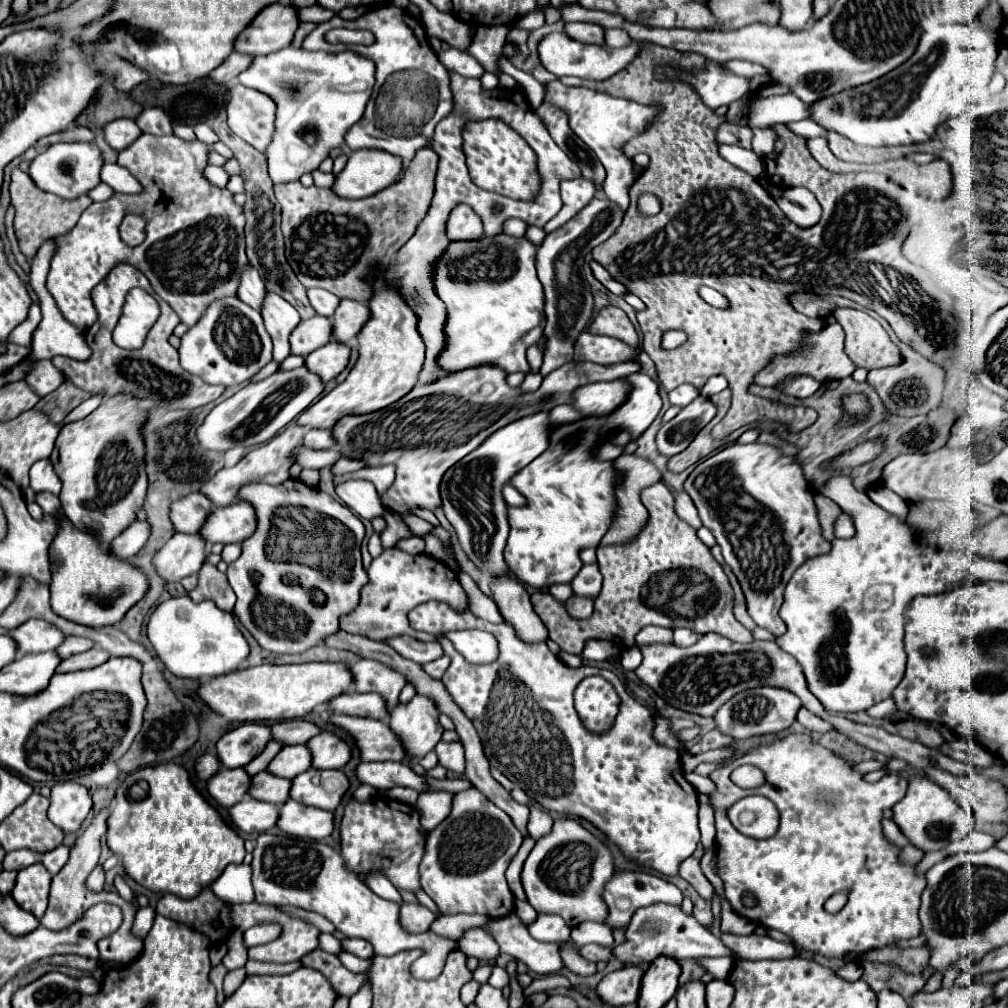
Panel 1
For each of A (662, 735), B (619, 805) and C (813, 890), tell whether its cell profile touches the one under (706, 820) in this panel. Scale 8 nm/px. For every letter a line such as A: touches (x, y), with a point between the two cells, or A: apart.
A: apart
B: touches (697, 822)
C: touches (714, 823)

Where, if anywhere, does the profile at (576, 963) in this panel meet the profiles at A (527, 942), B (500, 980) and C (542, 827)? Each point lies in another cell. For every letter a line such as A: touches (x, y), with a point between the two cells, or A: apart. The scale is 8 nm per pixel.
A: touches (560, 955)
B: apart
C: apart

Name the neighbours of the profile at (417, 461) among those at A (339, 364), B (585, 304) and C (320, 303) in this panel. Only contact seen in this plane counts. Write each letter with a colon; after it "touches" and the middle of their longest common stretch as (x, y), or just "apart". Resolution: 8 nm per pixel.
A: apart
B: touches (558, 367)
C: apart

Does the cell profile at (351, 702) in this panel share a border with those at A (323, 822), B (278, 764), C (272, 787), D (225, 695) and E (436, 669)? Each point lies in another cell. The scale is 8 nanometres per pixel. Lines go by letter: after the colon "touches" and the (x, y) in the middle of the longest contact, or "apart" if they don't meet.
A: apart
B: apart
C: apart
D: touches (340, 694)
E: apart

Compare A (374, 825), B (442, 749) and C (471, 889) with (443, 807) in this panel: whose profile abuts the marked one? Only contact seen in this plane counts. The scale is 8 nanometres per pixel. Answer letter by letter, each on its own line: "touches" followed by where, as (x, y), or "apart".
A: touches (419, 819)
B: apart
C: touches (445, 818)

